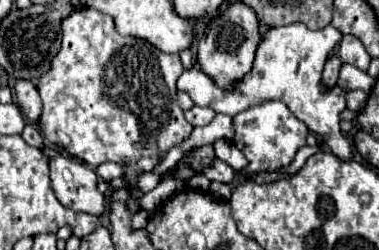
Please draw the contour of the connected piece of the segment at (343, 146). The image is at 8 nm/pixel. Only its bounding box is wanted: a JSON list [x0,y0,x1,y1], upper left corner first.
[177,23,353,161]

